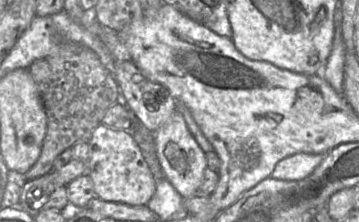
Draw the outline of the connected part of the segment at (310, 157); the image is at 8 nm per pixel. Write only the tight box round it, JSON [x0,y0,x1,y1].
[271,153,324,181]

